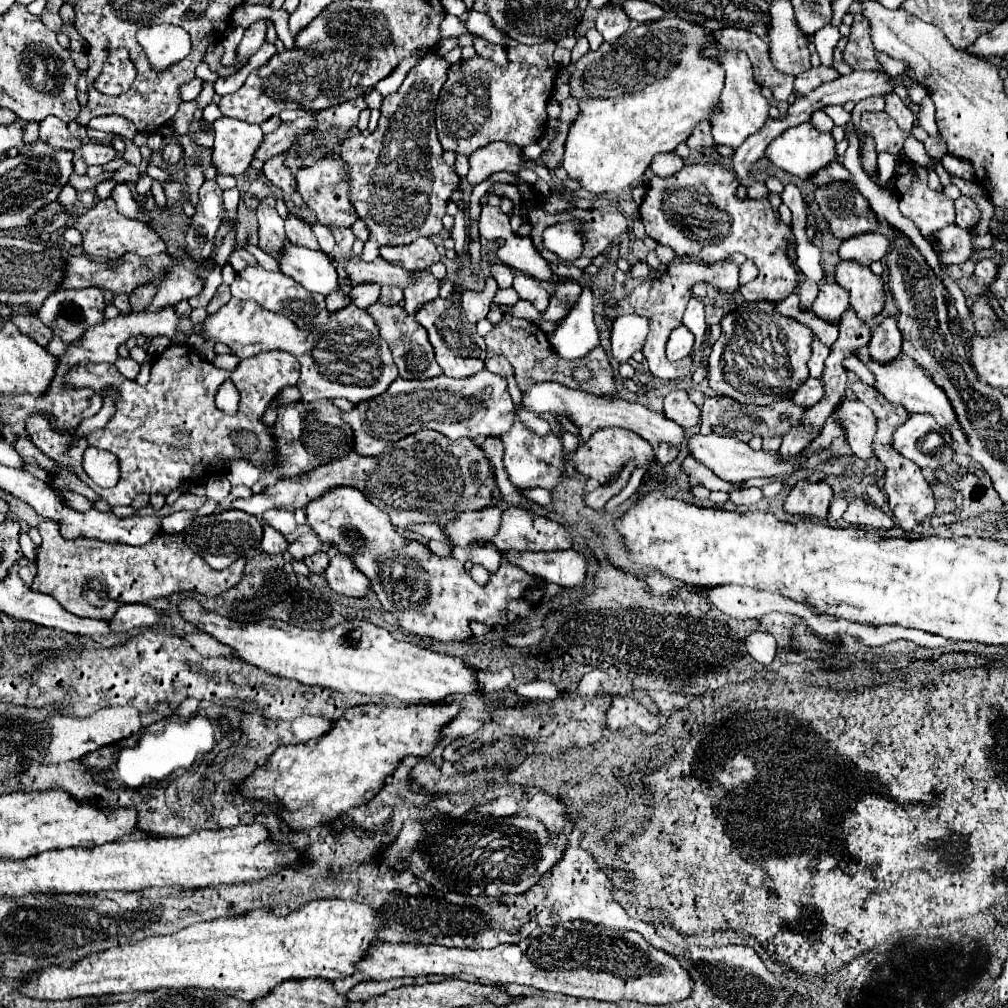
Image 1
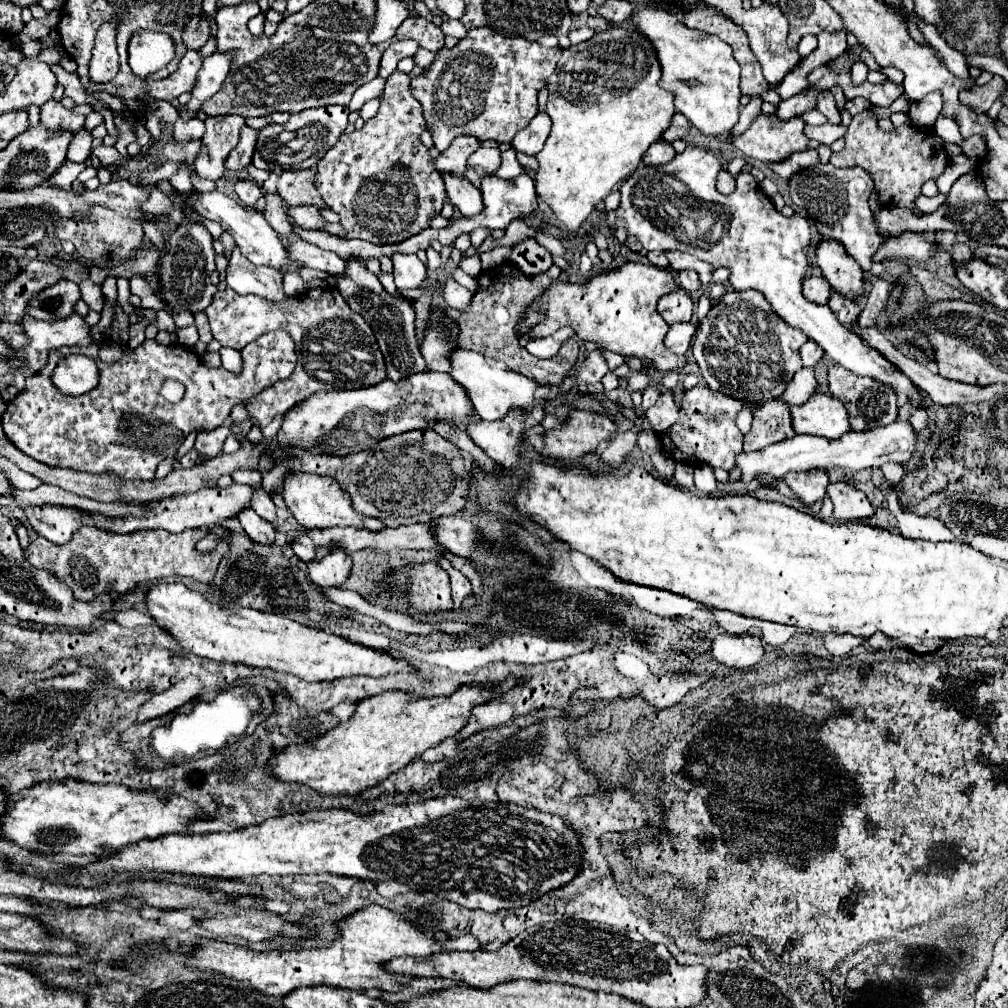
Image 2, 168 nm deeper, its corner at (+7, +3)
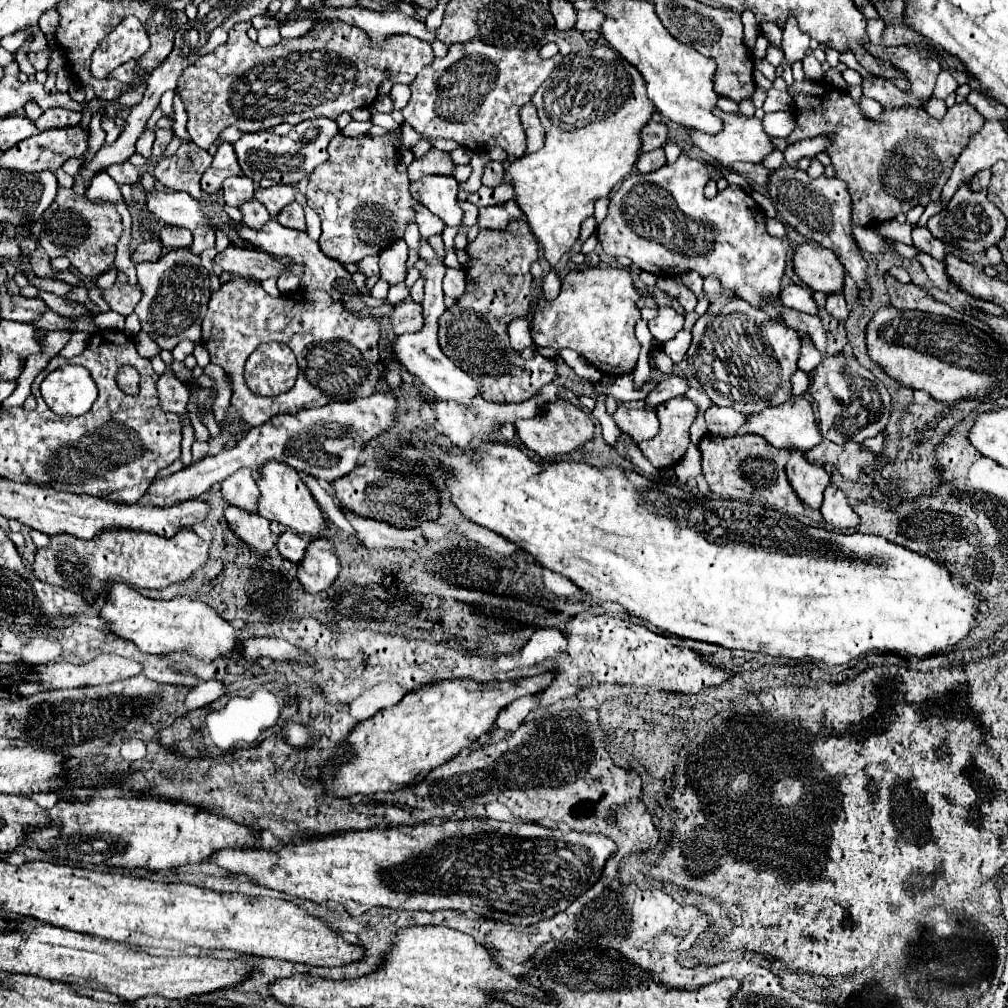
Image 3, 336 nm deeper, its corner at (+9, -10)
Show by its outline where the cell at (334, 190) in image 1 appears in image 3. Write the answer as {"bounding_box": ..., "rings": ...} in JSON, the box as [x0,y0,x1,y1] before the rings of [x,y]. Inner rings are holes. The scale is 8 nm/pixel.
{"bounding_box":[254,185,294,219],"rings":[[[274,185],[270,189],[258,189],[254,193],[254,199],[262,201],[262,205],[266,205],[268,213],[272,215],[272,219],[278,217],[278,213],[294,203],[294,187],[292,185]]]}

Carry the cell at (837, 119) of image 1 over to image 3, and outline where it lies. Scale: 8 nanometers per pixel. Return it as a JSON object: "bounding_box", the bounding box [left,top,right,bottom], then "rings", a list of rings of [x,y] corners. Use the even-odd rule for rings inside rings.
{"bounding_box":[762,111,796,137],"rings":[[[778,111],[778,113],[766,113],[762,119],[764,131],[772,137],[788,137],[796,127],[796,117],[790,111]]]}

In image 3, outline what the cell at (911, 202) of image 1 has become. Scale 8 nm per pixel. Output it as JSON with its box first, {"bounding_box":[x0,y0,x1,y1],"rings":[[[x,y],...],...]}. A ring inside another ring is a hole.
{"bounding_box":[788,81,986,225],"rings":[[[802,81],[788,87],[788,91],[796,101],[796,129],[788,137],[788,143],[796,143],[800,139],[808,139],[816,135],[828,135],[828,133],[834,137],[834,145],[826,149],[826,153],[832,159],[836,177],[848,183],[848,189],[854,197],[854,225],[872,225],[880,221],[890,221],[898,213],[908,213],[918,203],[918,199],[898,199],[890,195],[888,187],[892,185],[932,185],[928,189],[942,189],[942,185],[948,181],[952,173],[952,165],[956,157],[968,145],[970,137],[978,133],[978,129],[982,129],[986,123],[986,119],[966,101],[950,107],[942,121],[936,121],[924,109],[916,109],[916,107],[886,109],[880,119],[864,119],[858,107],[854,105],[852,97],[846,91],[836,89],[828,83],[824,87],[824,83]]]}

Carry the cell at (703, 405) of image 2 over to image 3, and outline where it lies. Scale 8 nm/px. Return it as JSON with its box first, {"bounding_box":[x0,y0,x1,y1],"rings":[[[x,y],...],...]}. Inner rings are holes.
{"bounding_box":[638,397,698,469],"rings":[[[686,397],[670,399],[656,409],[662,425],[658,437],[638,443],[638,449],[656,469],[674,467],[684,457],[690,445],[690,427],[698,411],[698,405]]]}

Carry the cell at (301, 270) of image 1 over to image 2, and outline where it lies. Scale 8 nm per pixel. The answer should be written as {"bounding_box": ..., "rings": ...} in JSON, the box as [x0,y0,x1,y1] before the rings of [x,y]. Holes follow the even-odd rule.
{"bounding_box":[168,190,300,272],"rings":[[[190,190],[190,192],[178,192],[178,194],[172,194],[168,196],[170,202],[178,208],[192,208],[194,212],[198,212],[202,218],[208,218],[208,220],[214,220],[218,222],[236,242],[238,250],[256,266],[270,266],[270,268],[286,268],[286,272],[298,272],[300,264],[292,262],[288,258],[288,252],[282,244],[282,240],[278,238],[278,234],[272,230],[272,226],[264,220],[264,216],[260,212],[254,212],[254,210],[248,210],[244,206],[240,206],[236,200],[224,196],[222,192],[218,190],[212,190],[212,192],[198,192],[198,190]],[[196,194],[196,200],[194,202],[188,202],[190,196]]]}

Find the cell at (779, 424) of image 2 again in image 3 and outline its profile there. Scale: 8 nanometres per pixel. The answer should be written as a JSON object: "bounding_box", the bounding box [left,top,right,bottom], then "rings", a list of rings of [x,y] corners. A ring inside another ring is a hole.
{"bounding_box":[698,433,824,527],"rings":[[[706,433],[698,447],[702,451],[702,469],[710,485],[712,497],[758,503],[758,505],[782,511],[790,517],[804,515],[804,517],[814,519],[820,527],[824,527],[822,513],[814,509],[806,509],[802,503],[798,503],[798,499],[794,497],[794,491],[790,489],[786,481],[784,465],[790,459],[788,449],[774,449],[764,437],[754,435],[754,433],[734,435],[734,437],[716,437],[716,435]]]}

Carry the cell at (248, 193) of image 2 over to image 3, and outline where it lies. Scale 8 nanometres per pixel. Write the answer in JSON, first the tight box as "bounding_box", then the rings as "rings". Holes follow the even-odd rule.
{"bounding_box":[222,177,254,207],"rings":[[[228,177],[222,185],[222,193],[224,193],[226,205],[232,205],[232,207],[240,207],[246,201],[254,199],[254,187],[248,177]]]}

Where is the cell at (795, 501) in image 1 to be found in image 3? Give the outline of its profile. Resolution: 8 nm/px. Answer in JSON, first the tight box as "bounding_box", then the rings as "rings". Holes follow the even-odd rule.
{"bounding_box":[786,451,830,509],"rings":[[[792,451],[790,461],[786,463],[788,483],[798,495],[798,499],[812,509],[820,509],[822,493],[830,485],[830,473],[826,469],[814,469],[802,461],[802,451]]]}

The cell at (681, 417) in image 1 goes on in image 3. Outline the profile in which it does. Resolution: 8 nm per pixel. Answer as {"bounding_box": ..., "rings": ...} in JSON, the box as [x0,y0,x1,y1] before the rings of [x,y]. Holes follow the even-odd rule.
{"bounding_box":[612,407,660,443],"rings":[[[618,407],[612,417],[618,423],[620,431],[626,431],[628,435],[632,435],[636,443],[646,441],[650,437],[656,437],[658,431],[660,431],[658,415],[656,415],[654,409],[626,409],[626,407]]]}

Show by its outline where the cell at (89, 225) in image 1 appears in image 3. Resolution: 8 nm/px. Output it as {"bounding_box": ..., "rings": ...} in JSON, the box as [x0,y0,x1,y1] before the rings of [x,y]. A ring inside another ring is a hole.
{"bounding_box":[40,189,124,279],"rings":[[[60,189],[58,197],[42,215],[40,247],[54,259],[66,255],[86,279],[98,279],[102,273],[114,267],[116,245],[124,231],[120,213],[110,203],[94,203],[84,195],[76,195],[72,189]]]}

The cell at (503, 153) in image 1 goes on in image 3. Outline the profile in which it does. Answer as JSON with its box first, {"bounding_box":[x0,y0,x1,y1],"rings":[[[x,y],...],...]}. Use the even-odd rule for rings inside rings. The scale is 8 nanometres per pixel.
{"bounding_box":[408,149,456,181],"rings":[[[430,149],[422,159],[414,159],[408,165],[410,181],[418,181],[426,175],[452,175],[456,163],[452,161],[450,153],[440,149]]]}

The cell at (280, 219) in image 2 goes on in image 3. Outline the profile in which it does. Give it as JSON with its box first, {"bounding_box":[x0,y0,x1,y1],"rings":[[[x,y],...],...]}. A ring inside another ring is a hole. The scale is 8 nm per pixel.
{"bounding_box":[240,201,270,229],"rings":[[[248,201],[248,205],[240,207],[240,211],[244,213],[244,225],[252,227],[252,229],[262,229],[268,221],[270,221],[270,215],[266,211],[266,207],[260,203],[260,201]]]}

